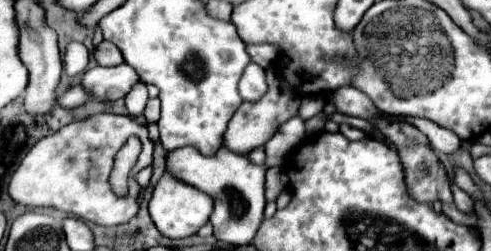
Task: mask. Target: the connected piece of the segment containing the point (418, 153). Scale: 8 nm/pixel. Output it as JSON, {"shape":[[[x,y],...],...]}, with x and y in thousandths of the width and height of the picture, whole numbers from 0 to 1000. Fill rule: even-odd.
{"shape":[[[772,450],[764,474],[756,474],[756,490],[809,594],[813,633],[821,649],[825,737],[829,737],[833,785],[841,801],[849,801],[849,809],[874,809],[874,817],[882,817],[886,801],[894,801],[902,817],[902,849],[906,857],[914,857],[931,888],[947,888],[947,865],[931,841],[931,825],[923,809],[923,777],[919,777],[919,753],[914,753],[919,745],[919,721],[910,713],[910,681],[898,657],[898,641],[890,633],[890,618],[882,610],[870,538],[857,530],[845,498],[829,490],[825,474],[792,474],[788,450]]]}

